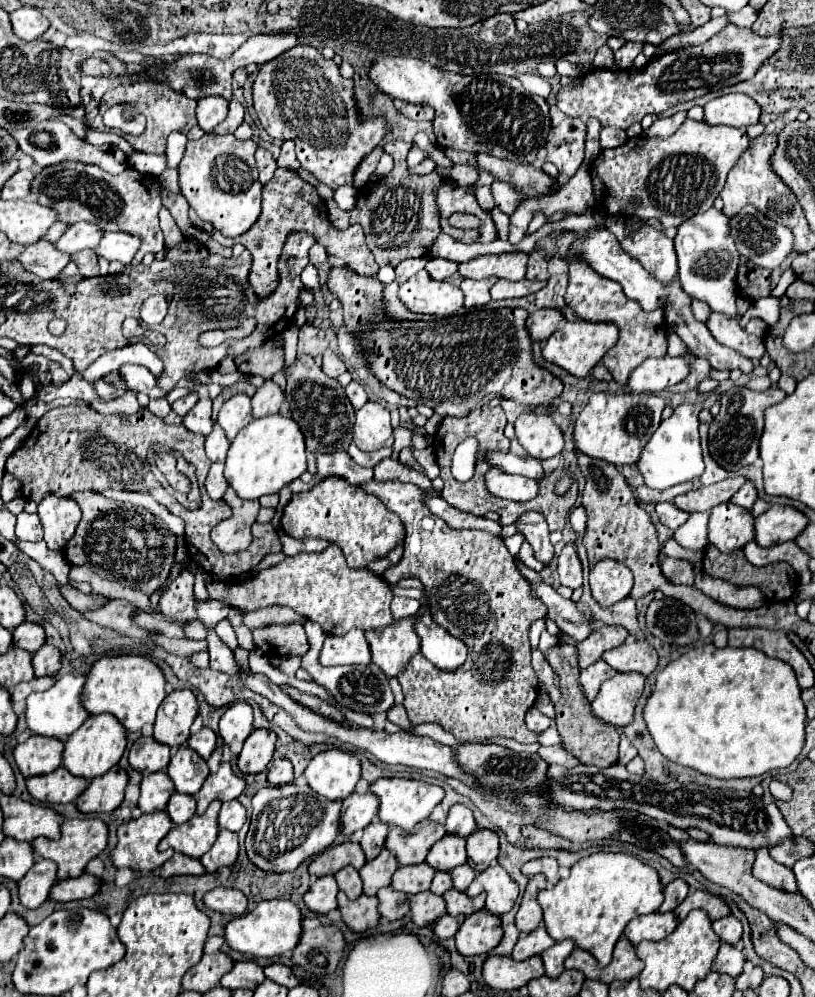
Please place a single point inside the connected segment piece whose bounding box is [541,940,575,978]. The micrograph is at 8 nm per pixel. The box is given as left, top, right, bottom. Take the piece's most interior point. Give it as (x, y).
(553, 958)

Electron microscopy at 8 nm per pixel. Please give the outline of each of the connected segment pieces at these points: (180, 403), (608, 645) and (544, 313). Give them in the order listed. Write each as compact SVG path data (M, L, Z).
M189 392L187 396L183 396L183 398L179 398L177 402L173 402L171 404L171 408L173 408L173 412L177 412L179 416L185 416L193 406L195 406L195 402L199 400L199 396L197 396L197 392Z
M601 626L599 630L593 630L581 644L577 644L579 650L579 668L587 668L593 662L597 662L603 652L617 648L625 642L627 630L623 626Z
M543 308L543 310L537 310L533 314L529 314L529 320L527 320L527 328L529 328L529 334L535 340L547 340L557 328L559 324L563 322L563 314L559 308Z

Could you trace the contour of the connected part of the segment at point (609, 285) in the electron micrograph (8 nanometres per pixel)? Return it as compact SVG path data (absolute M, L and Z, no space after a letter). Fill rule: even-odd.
M569 264L569 288L565 292L565 302L577 312L579 318L589 322L613 322L619 326L619 342L603 356L603 364L611 370L617 384L625 386L631 372L649 356L665 356L667 354L667 324L661 308L653 312L645 312L635 300L623 296L619 284L595 276L591 268L585 264Z

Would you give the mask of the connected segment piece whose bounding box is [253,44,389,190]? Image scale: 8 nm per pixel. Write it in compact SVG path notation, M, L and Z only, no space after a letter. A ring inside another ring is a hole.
M297 46L289 52L283 52L279 58L261 66L253 82L253 106L259 116L261 126L271 138L291 138L295 142L297 160L307 168L319 182L337 190L339 186L353 186L355 170L359 162L387 136L389 122L383 116L365 118L355 104L355 84L339 74L339 66L333 60L325 60L317 48Z

